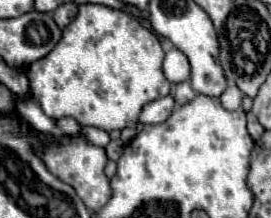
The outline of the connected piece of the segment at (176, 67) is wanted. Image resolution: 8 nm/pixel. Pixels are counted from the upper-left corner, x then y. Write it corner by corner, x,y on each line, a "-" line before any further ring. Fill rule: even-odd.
177,48
169,50
165,54
165,60
163,60
163,72
165,72
165,78
173,84
189,80
189,60
187,60
187,56

